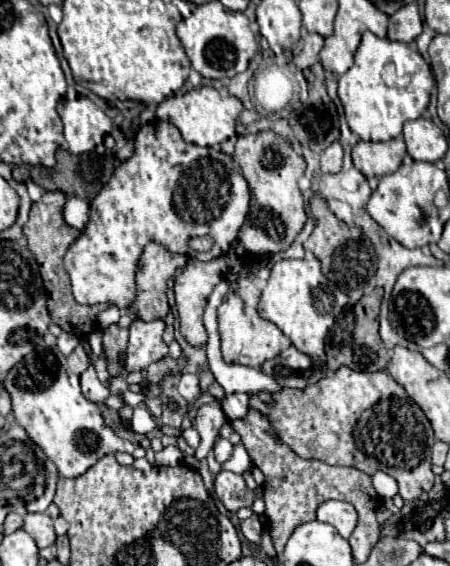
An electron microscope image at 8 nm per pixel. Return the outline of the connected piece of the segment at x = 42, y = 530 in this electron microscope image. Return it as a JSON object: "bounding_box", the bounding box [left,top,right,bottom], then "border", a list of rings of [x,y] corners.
{"bounding_box":[22,514,56,548],"border":[[[26,514],[22,528],[34,538],[38,548],[46,548],[56,542],[52,518],[48,514]]]}

